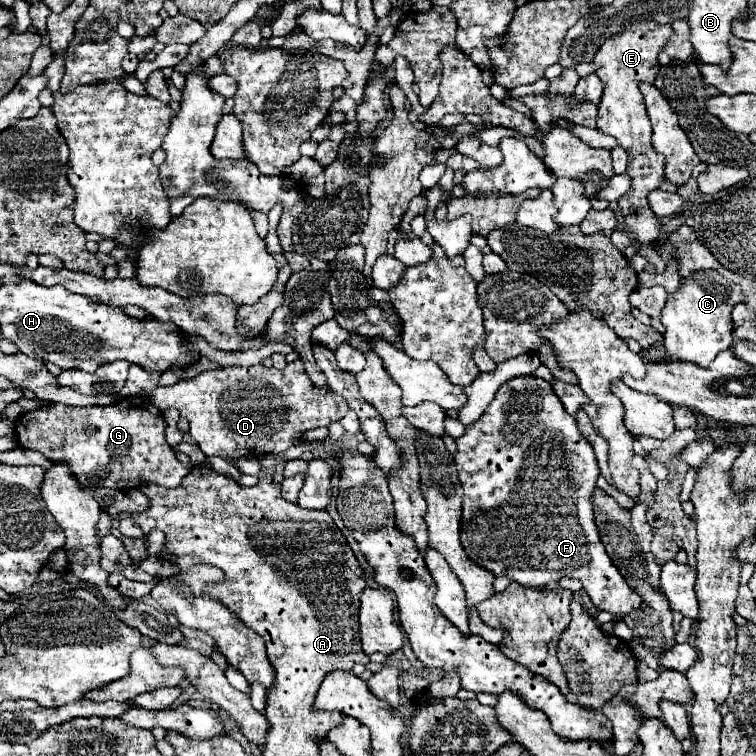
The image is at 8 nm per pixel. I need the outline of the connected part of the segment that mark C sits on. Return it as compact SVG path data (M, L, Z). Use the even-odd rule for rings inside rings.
M694 272L674 296L668 296L660 322L664 324L664 348L668 358L698 364L708 368L718 352L728 350L732 344L732 306L742 302L738 284L726 280L718 272Z

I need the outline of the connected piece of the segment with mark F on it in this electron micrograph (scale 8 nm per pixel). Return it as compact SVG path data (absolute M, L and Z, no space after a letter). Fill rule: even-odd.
M520 376L520 378L512 378L510 382L502 384L500 390L496 392L494 400L490 402L490 406L484 410L484 414L466 428L464 436L456 440L458 452L454 456L456 468L458 468L458 478L462 482L464 488L464 500L462 500L462 546L466 550L466 554L480 564L482 568L494 572L496 576L508 576L510 580L526 586L526 588L536 588L536 586L548 586L548 584L556 584L560 578L576 578L582 582L586 594L590 596L590 600L594 602L594 606L598 610L606 610L614 616L614 620L622 620L624 616L628 616L630 612L640 608L640 596L628 586L628 582L624 580L624 576L618 572L618 568L612 564L612 560L608 558L604 544L600 542L596 524L594 524L594 514L592 514L592 490L596 486L596 478L600 474L598 464L596 464L596 456L592 452L592 446L584 440L584 436L580 434L576 420L562 408L562 402L558 400L558 396L554 394L552 386L544 380L532 378L532 376Z

